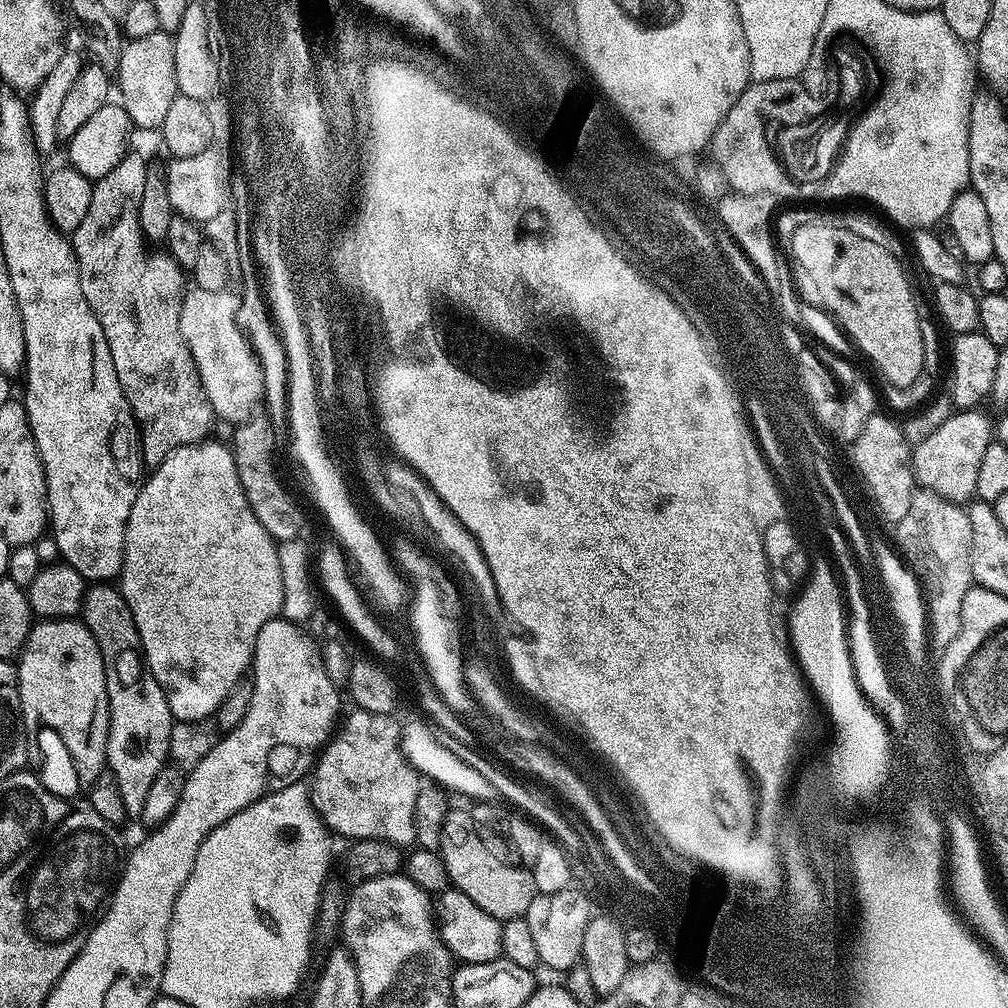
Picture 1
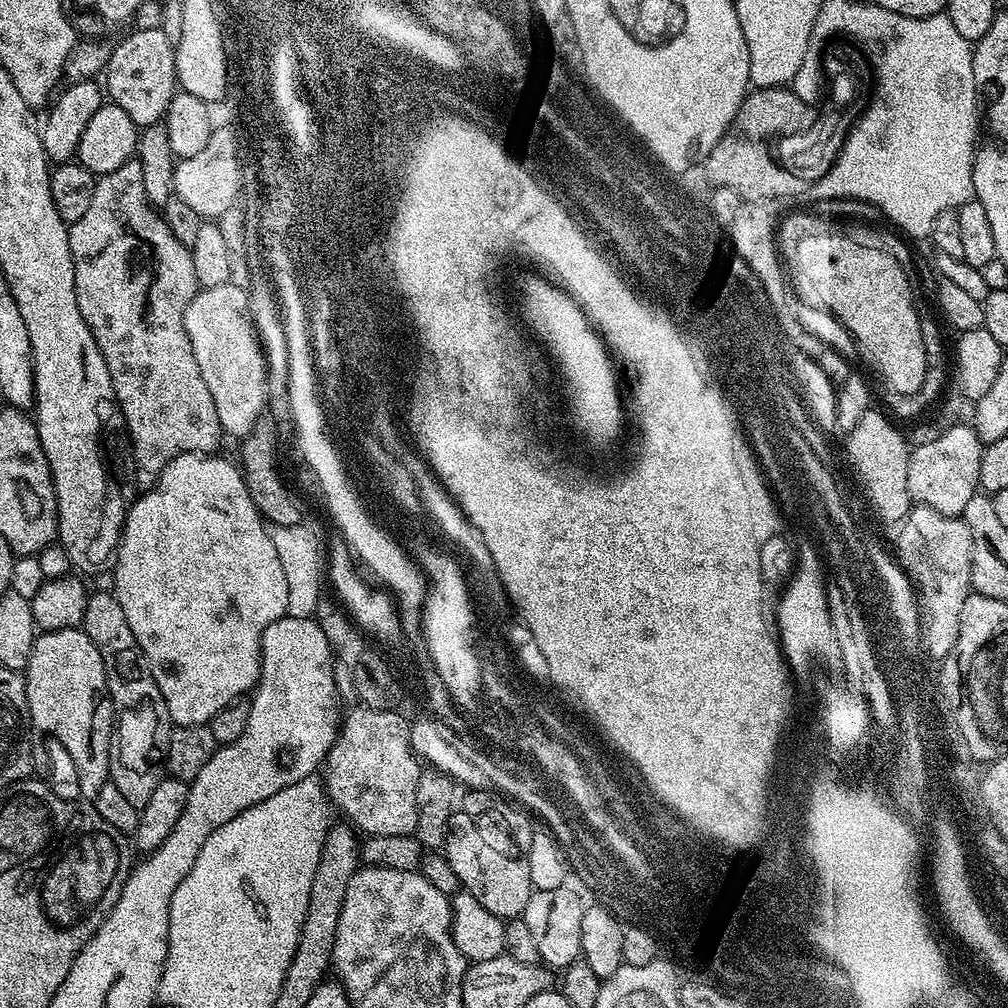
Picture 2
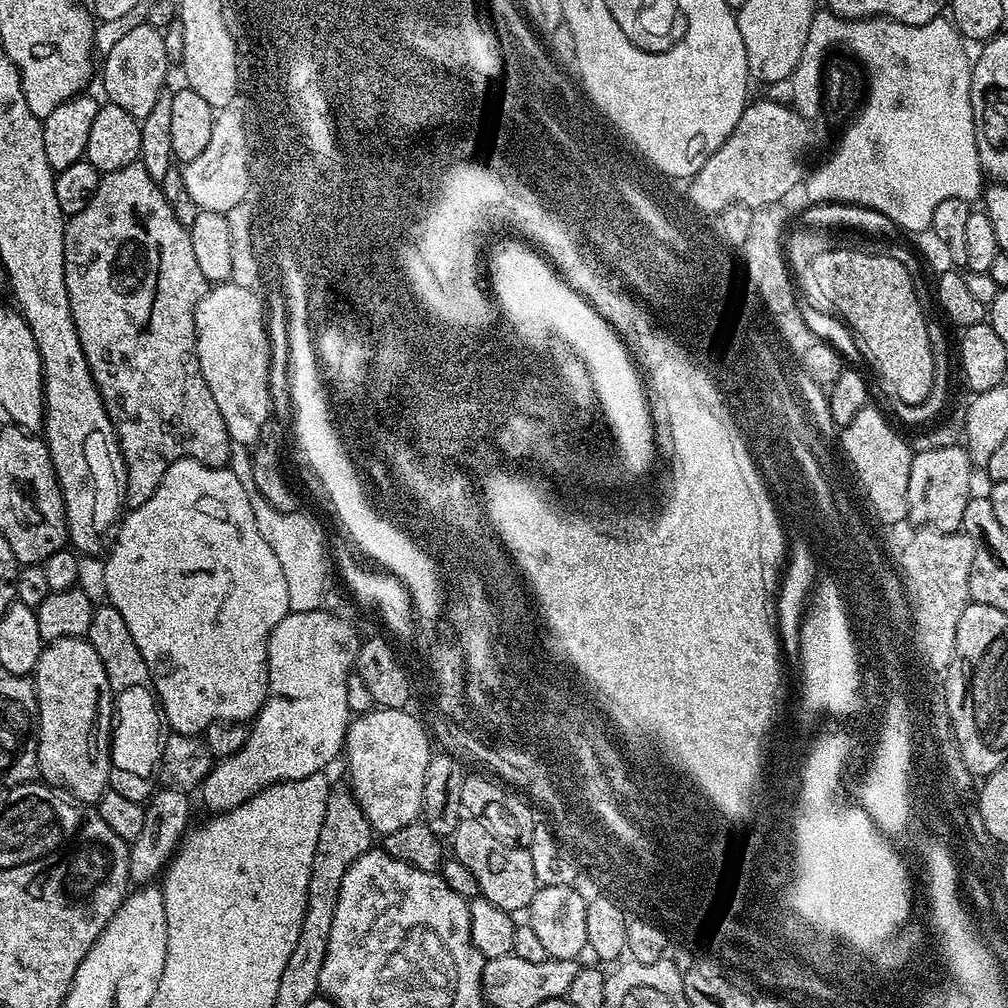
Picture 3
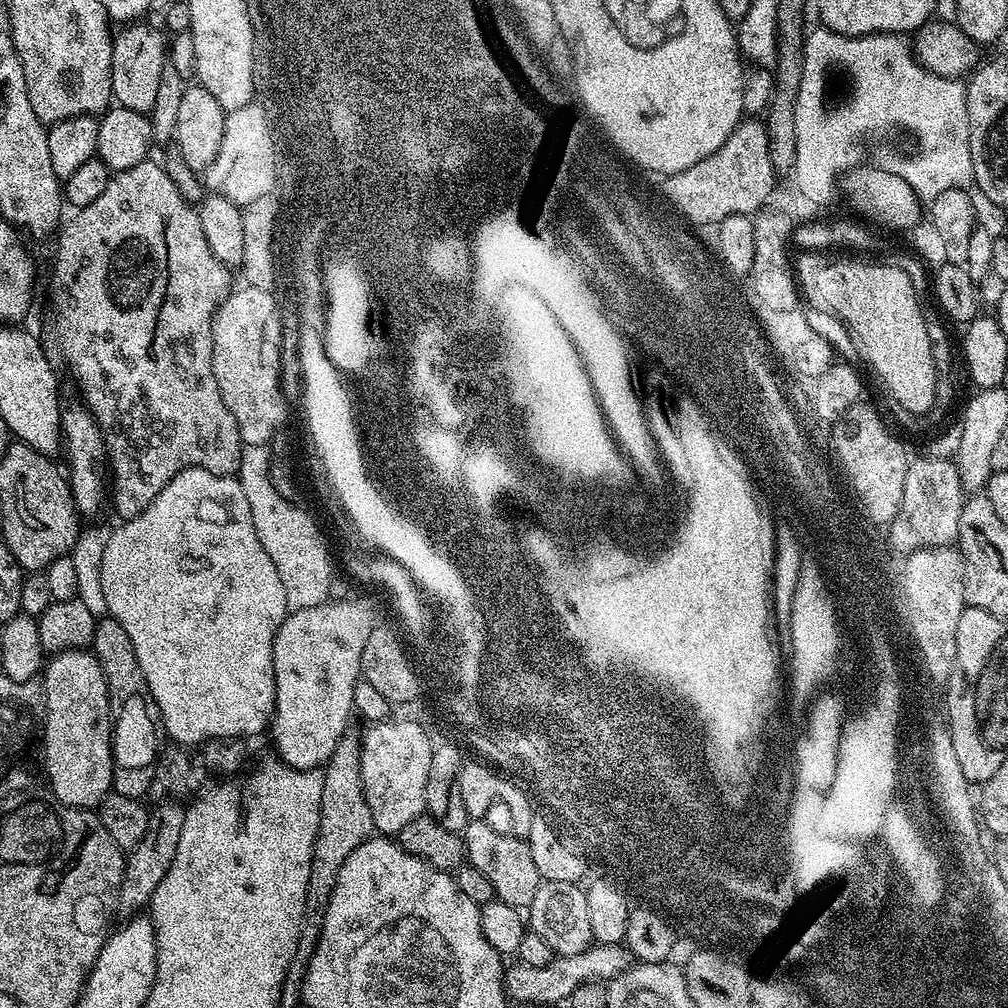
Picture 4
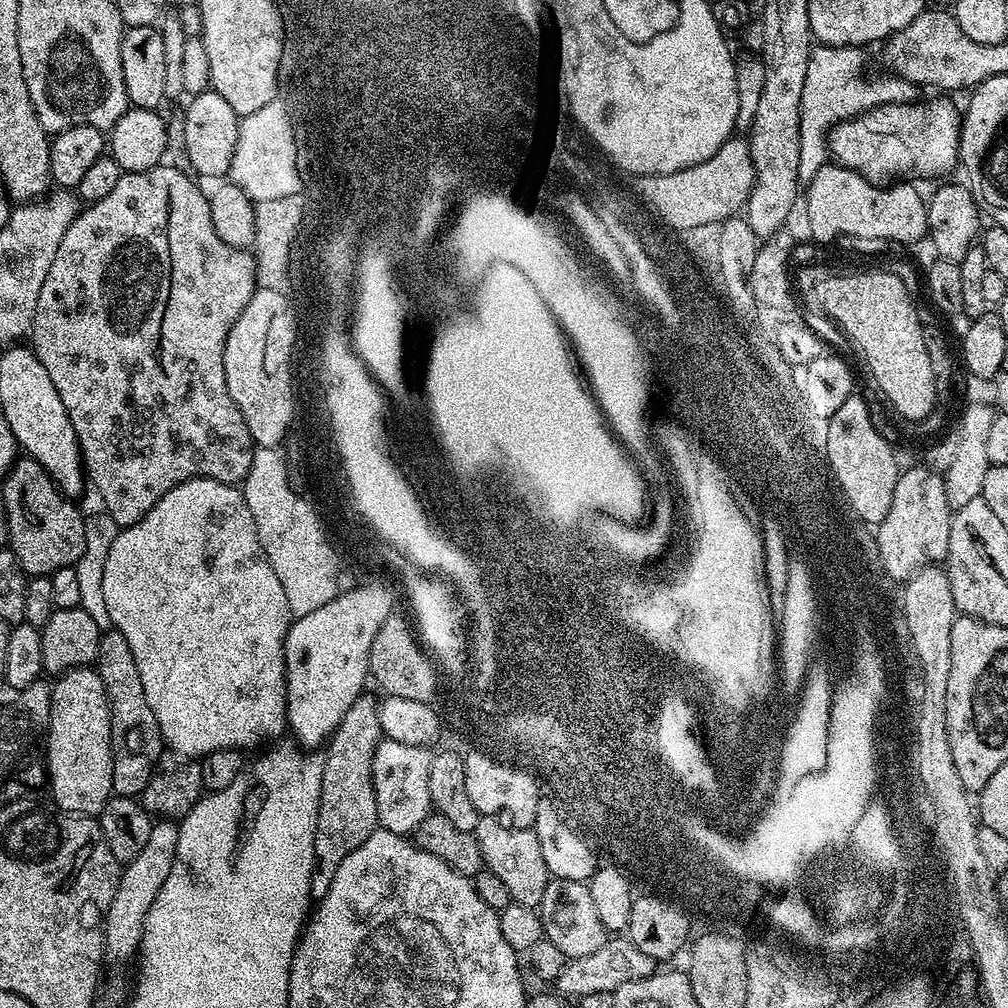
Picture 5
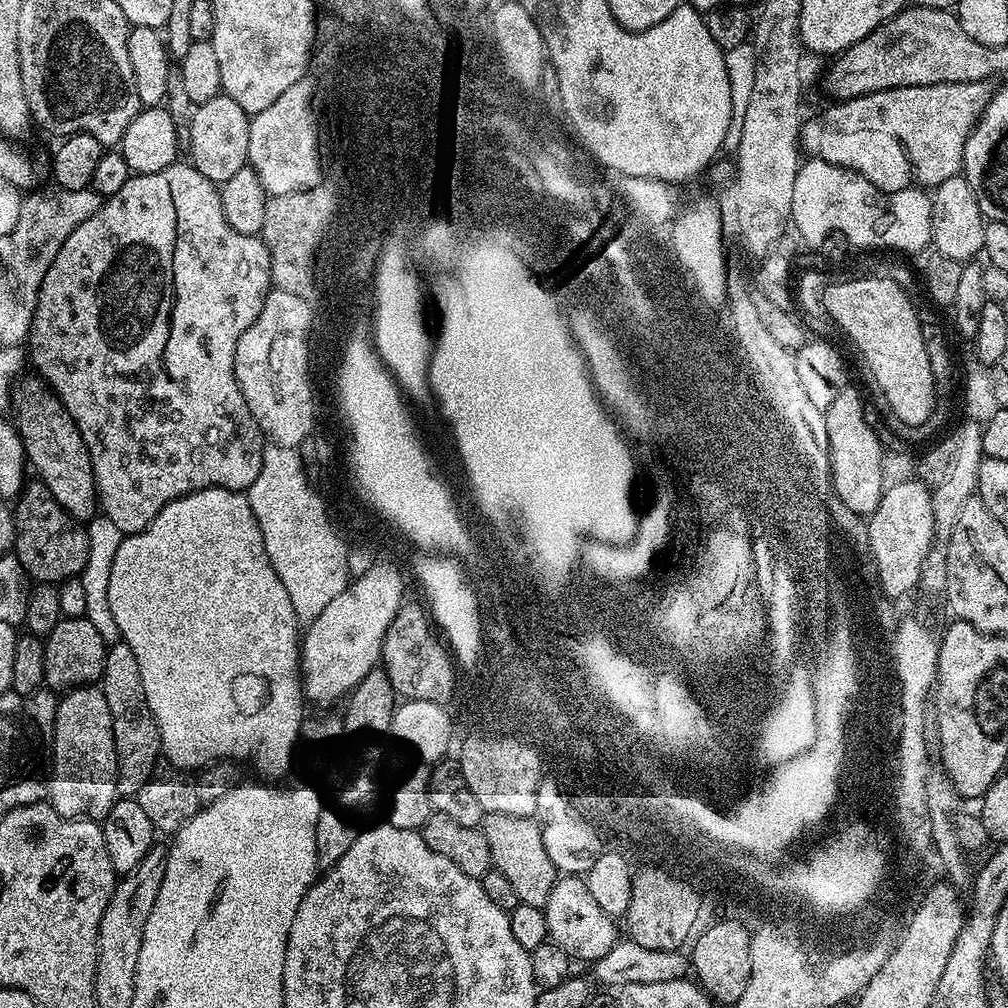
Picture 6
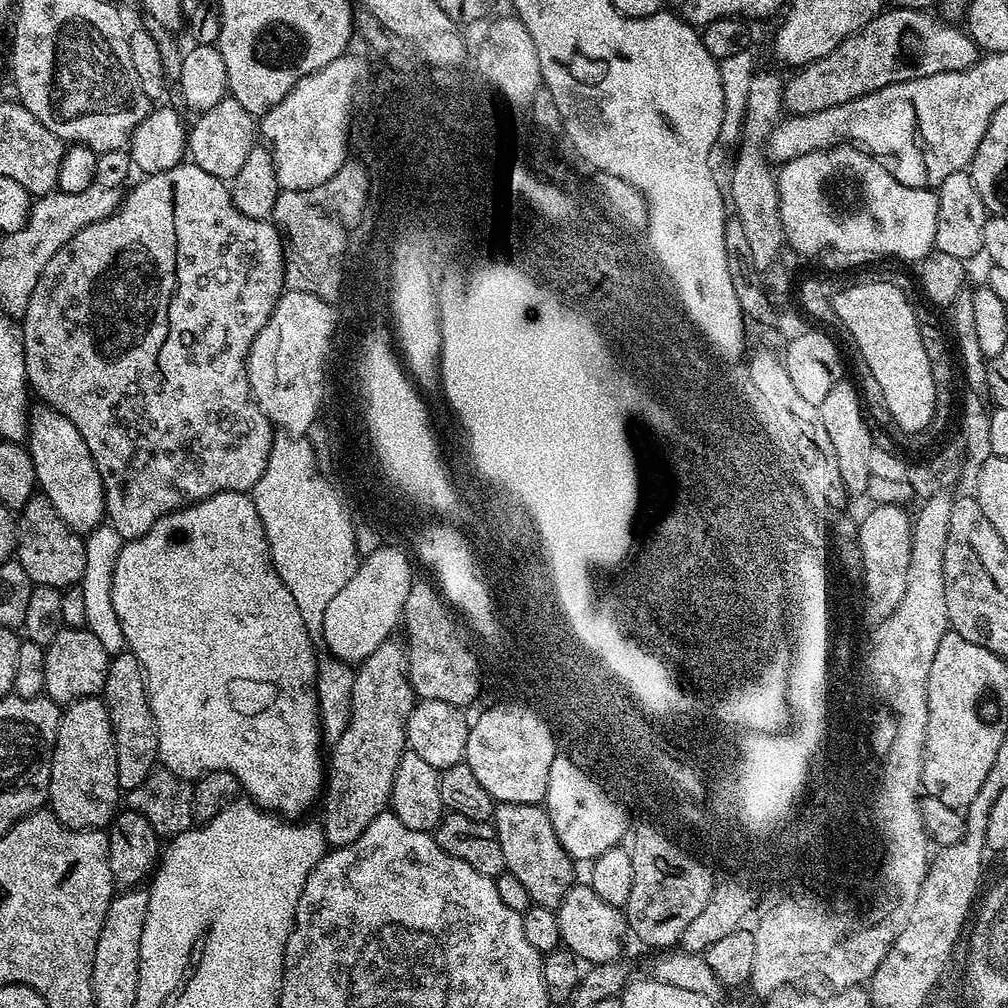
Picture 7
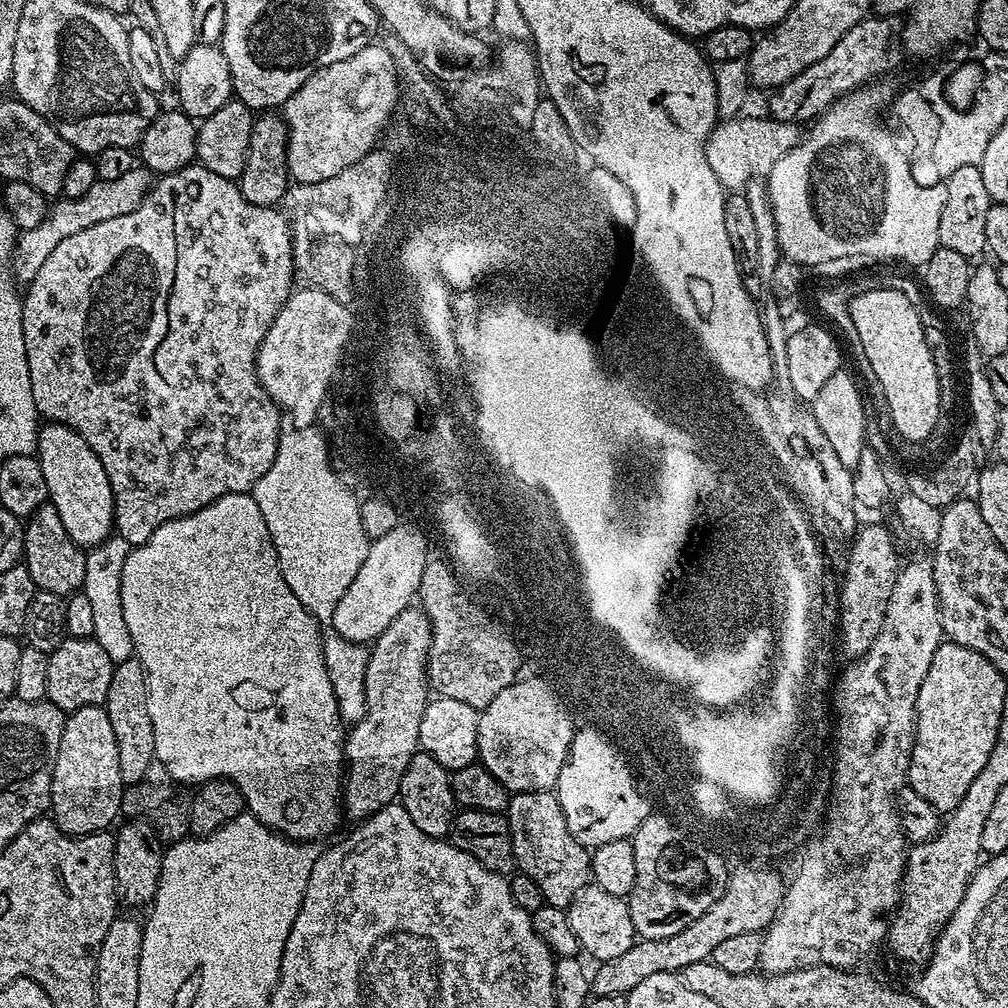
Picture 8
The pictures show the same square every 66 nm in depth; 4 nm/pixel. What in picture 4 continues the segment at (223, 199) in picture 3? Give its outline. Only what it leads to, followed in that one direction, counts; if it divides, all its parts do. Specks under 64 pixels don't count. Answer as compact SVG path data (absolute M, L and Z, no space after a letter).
M256 104L227 113L224 121L224 137L218 157L202 173L202 179L215 195L224 196L241 208L248 207L263 195L277 187L276 148L268 137L268 122Z

